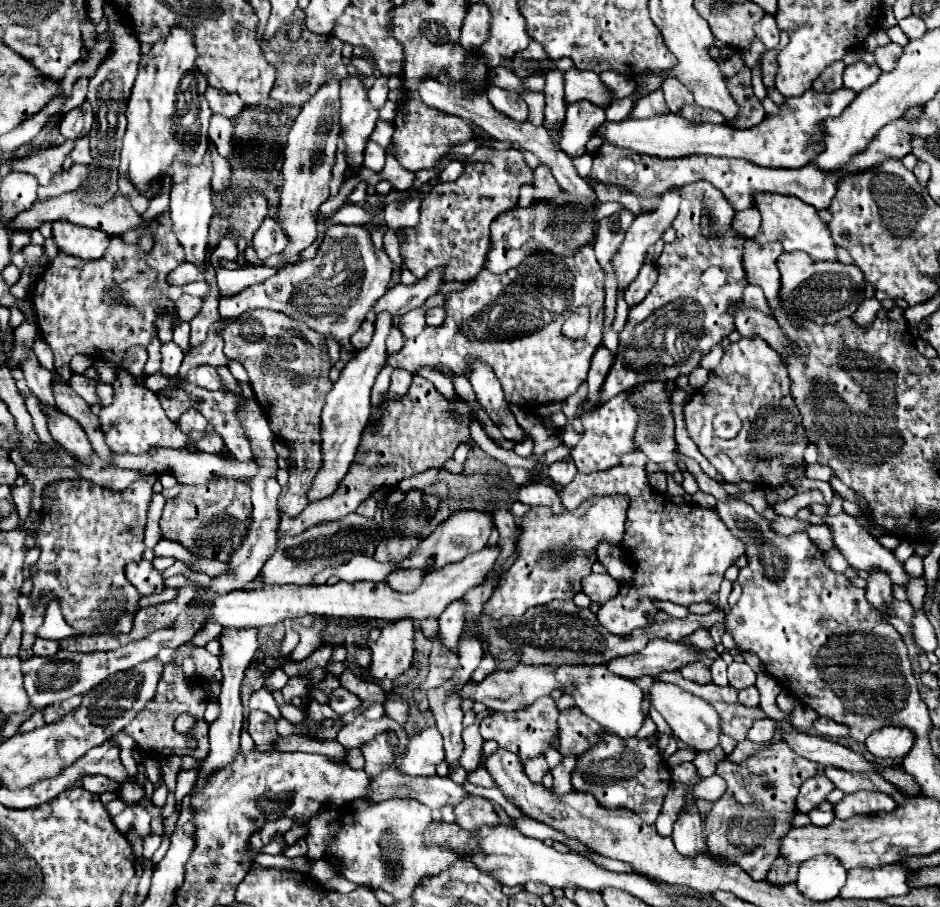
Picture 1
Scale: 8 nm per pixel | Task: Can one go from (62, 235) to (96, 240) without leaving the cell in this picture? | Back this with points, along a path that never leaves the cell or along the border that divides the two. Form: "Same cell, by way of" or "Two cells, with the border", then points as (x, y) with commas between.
Same cell, by way of (61, 238)

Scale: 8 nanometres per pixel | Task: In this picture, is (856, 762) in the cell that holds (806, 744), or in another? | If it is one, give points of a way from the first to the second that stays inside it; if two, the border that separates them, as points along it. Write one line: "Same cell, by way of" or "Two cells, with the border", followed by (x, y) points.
Same cell, by way of (815, 744)

